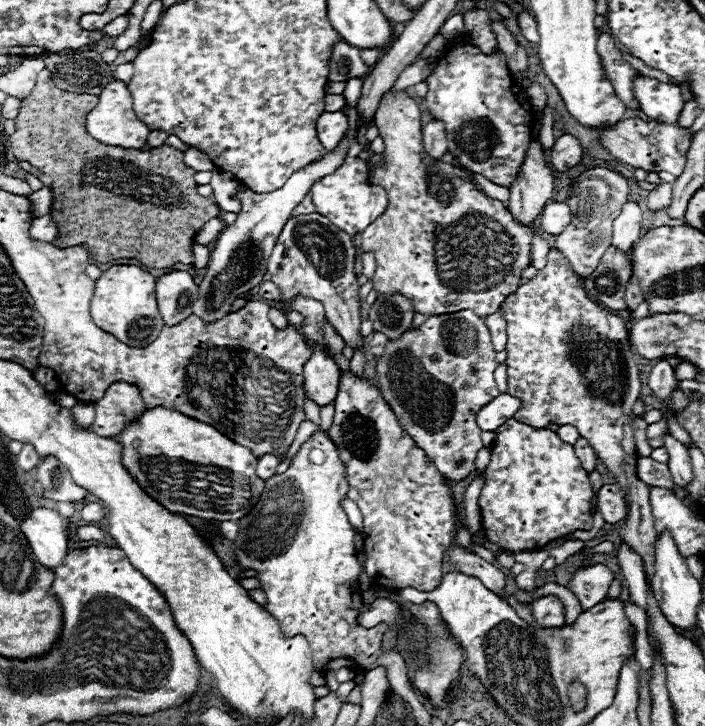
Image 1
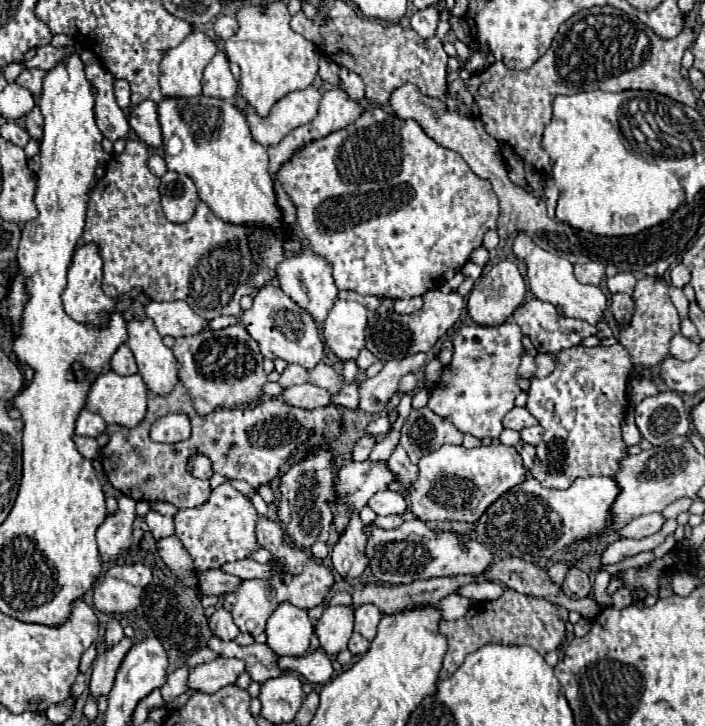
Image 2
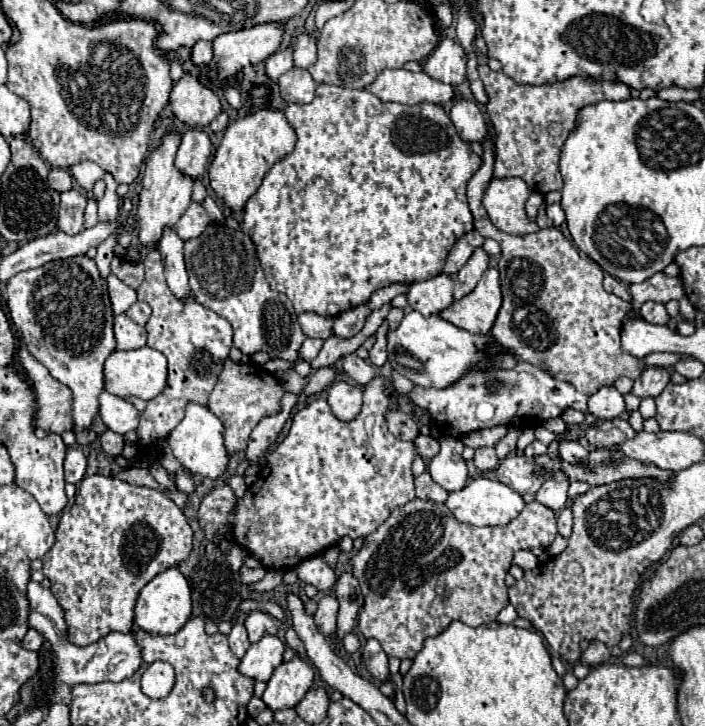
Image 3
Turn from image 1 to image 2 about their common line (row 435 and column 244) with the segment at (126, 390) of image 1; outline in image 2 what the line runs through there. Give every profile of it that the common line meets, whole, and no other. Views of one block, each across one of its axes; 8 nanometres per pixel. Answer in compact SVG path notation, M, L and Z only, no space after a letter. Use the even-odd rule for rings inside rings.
M308 86L306 90L290 92L288 96L284 96L282 100L278 100L278 102L272 106L272 110L270 110L268 116L258 116L258 114L254 112L254 108L246 102L246 98L240 96L240 94L234 96L234 106L246 116L246 122L248 122L248 126L250 126L250 130L252 130L252 138L254 138L258 144L262 144L264 148L268 148L268 146L278 144L290 130L294 130L294 128L298 128L298 126L302 126L302 124L308 124L308 122L316 116L316 112L318 112L318 102L320 102L320 98L322 98L322 96L320 96L320 92L318 92L314 86Z

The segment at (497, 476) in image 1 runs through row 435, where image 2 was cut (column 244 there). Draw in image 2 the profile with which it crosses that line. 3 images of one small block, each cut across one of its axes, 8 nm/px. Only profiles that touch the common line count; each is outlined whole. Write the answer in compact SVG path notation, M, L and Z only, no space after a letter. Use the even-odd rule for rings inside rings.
M220 484L212 490L212 496L208 502L204 502L198 508L180 510L174 516L176 524L176 536L182 540L182 546L194 560L196 570L210 570L220 568L224 562L240 560L250 556L258 548L258 542L254 538L254 526L256 526L256 510L250 504L250 500L240 494L230 484Z

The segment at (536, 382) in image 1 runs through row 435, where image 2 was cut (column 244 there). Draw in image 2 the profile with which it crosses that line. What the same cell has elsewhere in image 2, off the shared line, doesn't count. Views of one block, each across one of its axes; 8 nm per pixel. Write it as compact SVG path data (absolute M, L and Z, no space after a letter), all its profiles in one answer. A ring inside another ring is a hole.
M260 516L256 522L256 540L262 548L272 552L272 560L270 566L276 570L274 576L270 578L254 578L254 580L242 580L240 586L226 594L224 598L224 608L232 614L236 626L242 632L250 632L252 636L258 636L264 632L266 620L272 616L272 612L282 604L282 602L290 602L298 608L310 610L314 606L318 606L328 590L334 584L334 576L332 576L332 568L316 562L314 556L308 556L302 548L294 546L294 544L286 544L284 540L284 528L278 520L270 520L266 516Z

